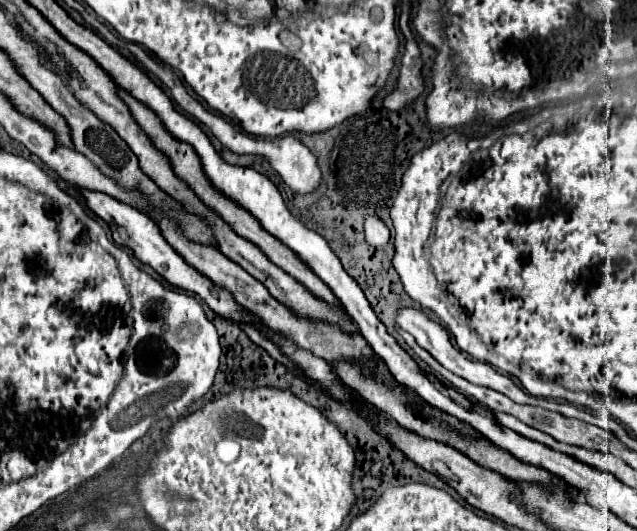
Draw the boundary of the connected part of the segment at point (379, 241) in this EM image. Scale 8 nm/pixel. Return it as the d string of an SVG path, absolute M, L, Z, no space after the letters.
M368 216L364 222L364 230L366 230L366 242L374 248L384 248L390 242L390 230L384 226L382 220Z

